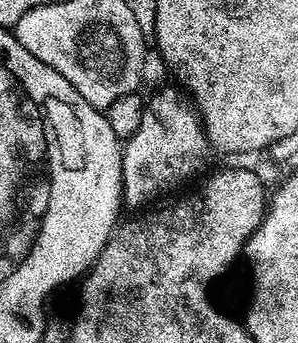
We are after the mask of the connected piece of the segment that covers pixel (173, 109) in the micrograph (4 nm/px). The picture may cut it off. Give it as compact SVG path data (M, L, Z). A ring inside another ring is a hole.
M177 86L174 87L166 87L148 99L140 129L125 140L122 149L122 202L127 208L142 207L157 195L188 182L193 175L201 176L207 170L206 162L212 156L210 139L193 102Z

